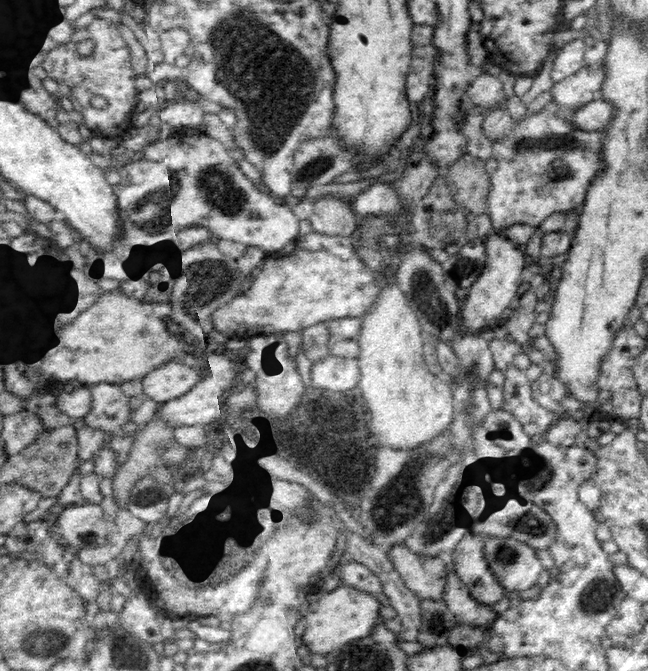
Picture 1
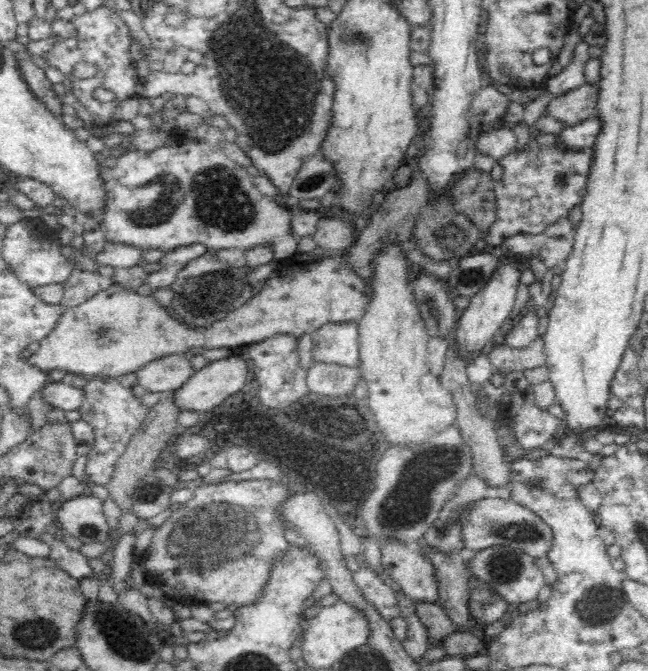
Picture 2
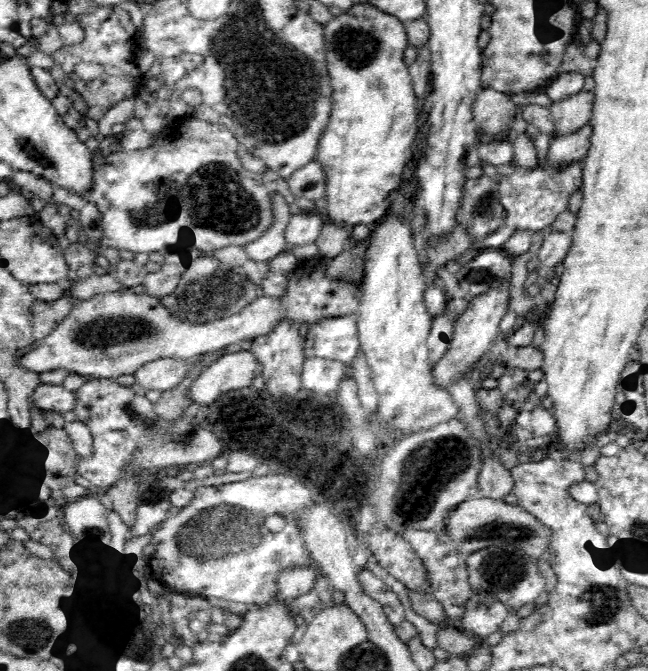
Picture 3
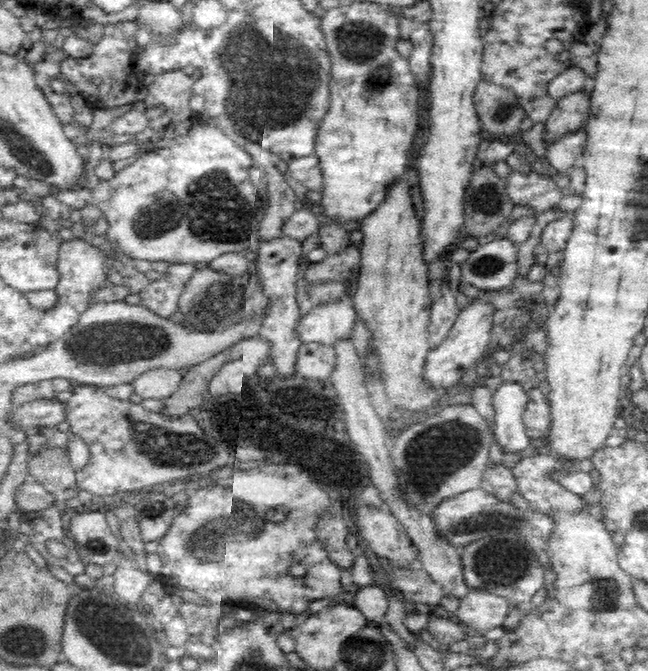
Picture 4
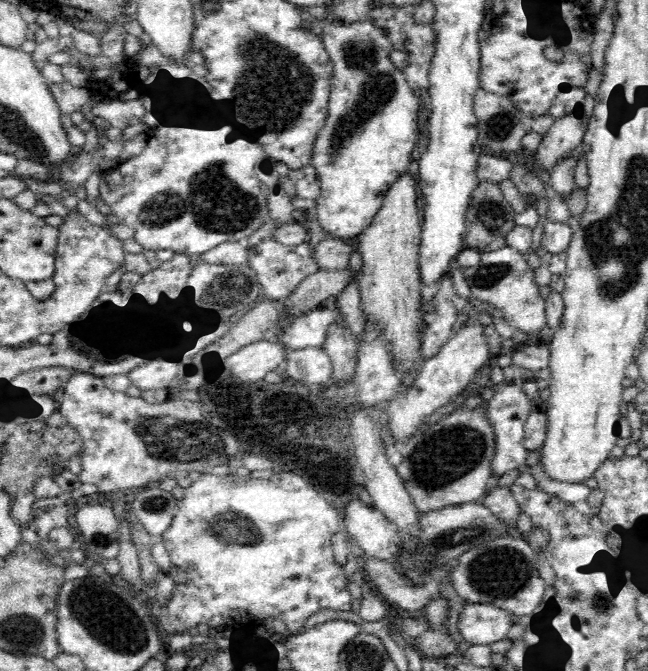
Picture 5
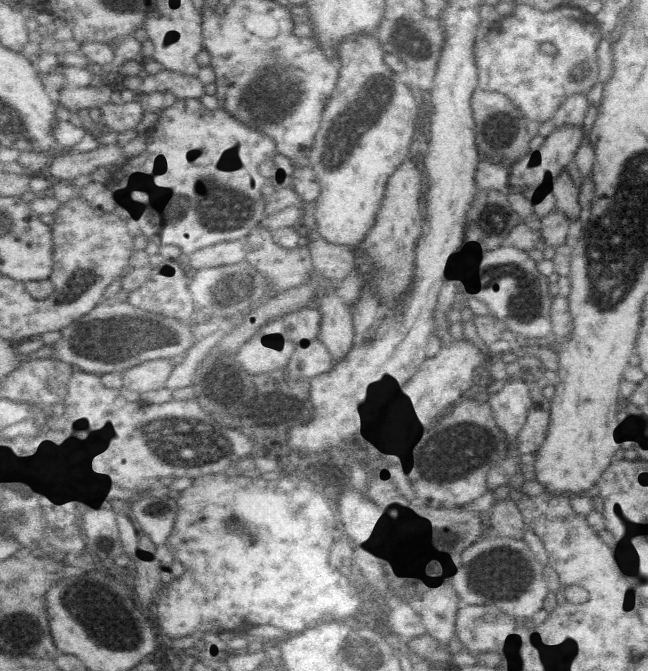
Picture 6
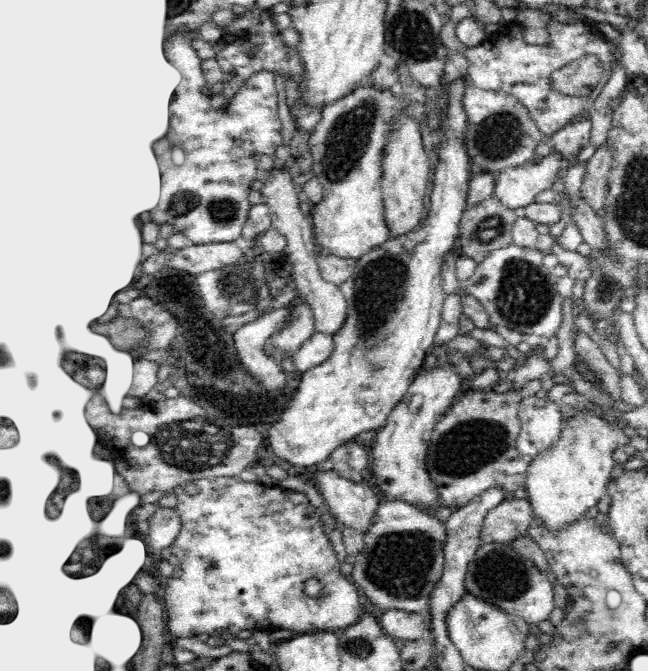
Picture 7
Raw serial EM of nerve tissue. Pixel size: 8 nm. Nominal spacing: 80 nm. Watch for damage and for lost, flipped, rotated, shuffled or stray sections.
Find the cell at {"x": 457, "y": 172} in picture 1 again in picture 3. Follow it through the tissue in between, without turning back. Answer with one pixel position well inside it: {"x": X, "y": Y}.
{"x": 481, "y": 212}

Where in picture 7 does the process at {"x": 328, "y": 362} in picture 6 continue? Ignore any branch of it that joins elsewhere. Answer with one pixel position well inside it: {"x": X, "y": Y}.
{"x": 319, "y": 347}

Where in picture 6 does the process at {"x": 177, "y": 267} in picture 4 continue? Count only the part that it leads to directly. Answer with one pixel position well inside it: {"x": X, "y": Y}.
{"x": 165, "y": 292}

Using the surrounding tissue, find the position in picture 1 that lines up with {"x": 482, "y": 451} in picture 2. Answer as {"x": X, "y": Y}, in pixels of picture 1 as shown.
{"x": 480, "y": 441}

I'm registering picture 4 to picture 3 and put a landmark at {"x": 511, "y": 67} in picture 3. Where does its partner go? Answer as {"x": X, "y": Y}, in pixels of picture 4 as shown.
{"x": 512, "y": 58}

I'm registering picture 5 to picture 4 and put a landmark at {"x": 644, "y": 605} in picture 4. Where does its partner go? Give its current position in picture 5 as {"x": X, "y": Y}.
{"x": 643, "y": 614}

